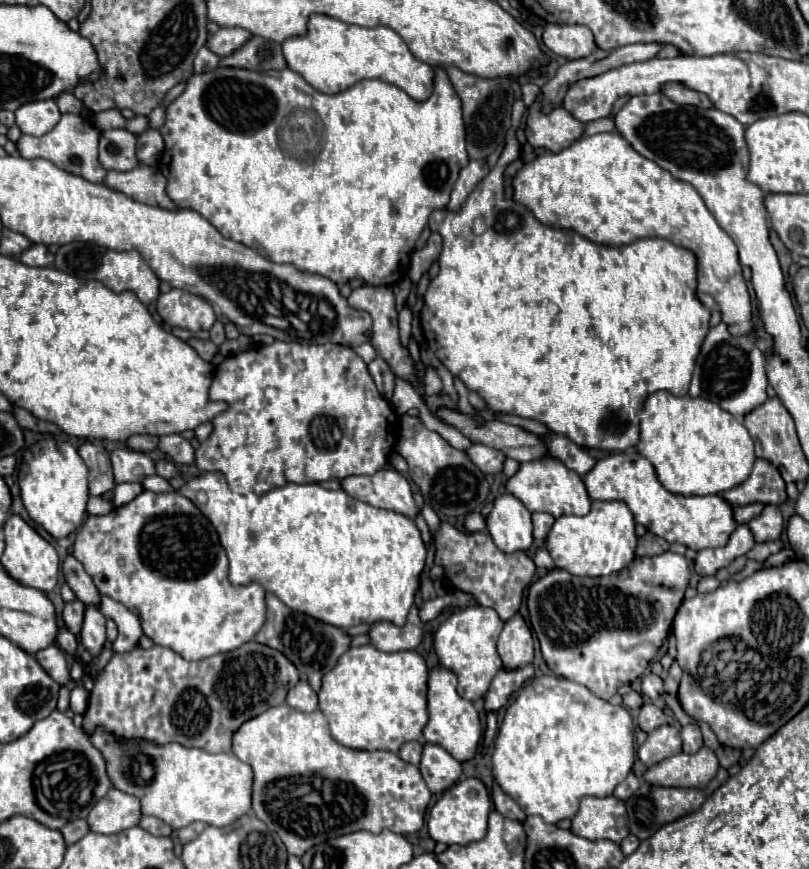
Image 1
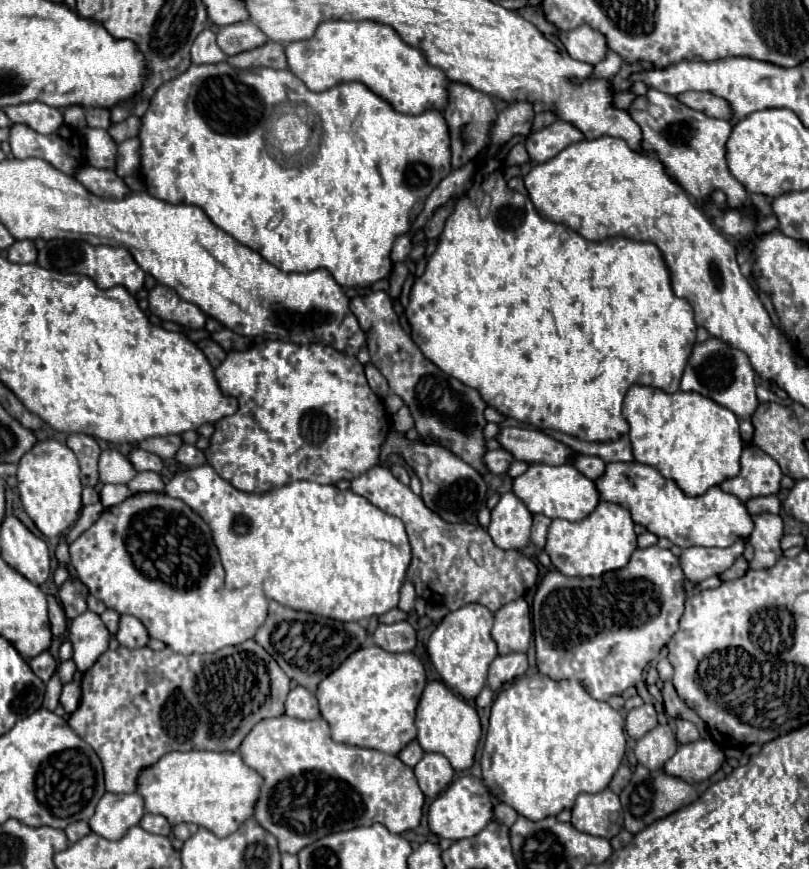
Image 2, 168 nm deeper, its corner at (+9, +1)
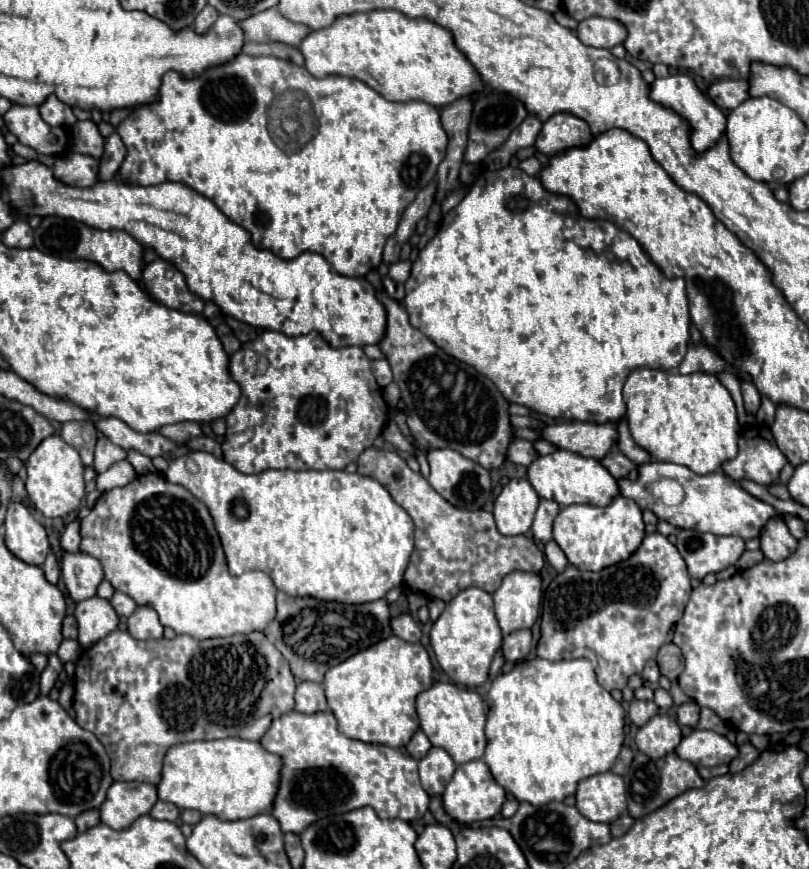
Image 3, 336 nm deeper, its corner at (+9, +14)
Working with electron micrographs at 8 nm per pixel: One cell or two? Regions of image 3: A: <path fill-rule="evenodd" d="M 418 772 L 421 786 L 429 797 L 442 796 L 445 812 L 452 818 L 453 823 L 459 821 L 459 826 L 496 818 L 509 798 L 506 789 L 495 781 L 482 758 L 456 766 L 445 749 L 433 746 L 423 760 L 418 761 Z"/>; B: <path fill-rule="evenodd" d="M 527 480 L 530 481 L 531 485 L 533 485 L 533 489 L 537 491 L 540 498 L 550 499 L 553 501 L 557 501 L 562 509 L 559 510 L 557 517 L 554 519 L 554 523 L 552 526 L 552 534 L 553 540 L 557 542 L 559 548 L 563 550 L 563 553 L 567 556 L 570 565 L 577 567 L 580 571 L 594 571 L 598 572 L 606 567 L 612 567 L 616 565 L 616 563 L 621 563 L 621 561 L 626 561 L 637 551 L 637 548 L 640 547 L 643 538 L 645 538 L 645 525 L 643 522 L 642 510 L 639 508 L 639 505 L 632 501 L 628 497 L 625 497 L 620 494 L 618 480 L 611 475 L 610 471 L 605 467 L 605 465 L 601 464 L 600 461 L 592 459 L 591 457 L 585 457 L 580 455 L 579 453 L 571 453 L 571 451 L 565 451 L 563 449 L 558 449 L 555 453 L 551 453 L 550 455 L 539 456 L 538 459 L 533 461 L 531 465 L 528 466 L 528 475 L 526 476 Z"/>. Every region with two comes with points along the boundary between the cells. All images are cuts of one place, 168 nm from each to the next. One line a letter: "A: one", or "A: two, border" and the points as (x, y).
A: two, border (456, 766), (448, 781), (442, 795)
B: two, border (619, 494), (605, 506), (574, 503), (566, 504), (562, 507)

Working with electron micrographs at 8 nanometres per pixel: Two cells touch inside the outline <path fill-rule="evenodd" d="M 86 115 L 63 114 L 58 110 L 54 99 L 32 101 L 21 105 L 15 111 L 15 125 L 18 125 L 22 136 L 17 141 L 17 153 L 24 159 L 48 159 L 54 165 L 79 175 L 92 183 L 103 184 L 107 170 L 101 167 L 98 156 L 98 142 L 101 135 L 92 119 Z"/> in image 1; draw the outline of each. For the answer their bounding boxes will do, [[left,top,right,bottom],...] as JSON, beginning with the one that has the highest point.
[[15,99,63,136],[17,113,107,184]]

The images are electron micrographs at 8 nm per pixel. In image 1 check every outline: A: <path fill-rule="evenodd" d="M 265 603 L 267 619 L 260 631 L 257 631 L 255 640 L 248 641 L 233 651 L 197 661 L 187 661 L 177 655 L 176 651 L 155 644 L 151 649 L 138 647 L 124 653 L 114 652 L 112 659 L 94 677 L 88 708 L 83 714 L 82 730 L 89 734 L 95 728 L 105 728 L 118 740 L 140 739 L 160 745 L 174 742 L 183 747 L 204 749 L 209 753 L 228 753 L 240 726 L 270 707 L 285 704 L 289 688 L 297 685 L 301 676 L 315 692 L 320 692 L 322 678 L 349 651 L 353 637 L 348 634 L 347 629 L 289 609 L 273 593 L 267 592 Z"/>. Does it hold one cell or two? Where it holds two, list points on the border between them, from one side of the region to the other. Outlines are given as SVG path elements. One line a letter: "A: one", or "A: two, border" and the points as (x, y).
A: two, border (254, 640), (279, 650), (301, 675)

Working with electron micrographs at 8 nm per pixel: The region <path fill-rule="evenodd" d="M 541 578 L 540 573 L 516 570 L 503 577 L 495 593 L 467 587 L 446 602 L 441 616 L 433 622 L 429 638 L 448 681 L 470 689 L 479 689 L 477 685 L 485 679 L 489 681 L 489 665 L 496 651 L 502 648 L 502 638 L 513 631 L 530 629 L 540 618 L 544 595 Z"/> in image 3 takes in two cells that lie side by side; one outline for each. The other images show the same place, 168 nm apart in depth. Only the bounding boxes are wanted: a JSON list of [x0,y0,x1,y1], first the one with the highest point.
[[492,571,543,636],[430,587,502,689]]

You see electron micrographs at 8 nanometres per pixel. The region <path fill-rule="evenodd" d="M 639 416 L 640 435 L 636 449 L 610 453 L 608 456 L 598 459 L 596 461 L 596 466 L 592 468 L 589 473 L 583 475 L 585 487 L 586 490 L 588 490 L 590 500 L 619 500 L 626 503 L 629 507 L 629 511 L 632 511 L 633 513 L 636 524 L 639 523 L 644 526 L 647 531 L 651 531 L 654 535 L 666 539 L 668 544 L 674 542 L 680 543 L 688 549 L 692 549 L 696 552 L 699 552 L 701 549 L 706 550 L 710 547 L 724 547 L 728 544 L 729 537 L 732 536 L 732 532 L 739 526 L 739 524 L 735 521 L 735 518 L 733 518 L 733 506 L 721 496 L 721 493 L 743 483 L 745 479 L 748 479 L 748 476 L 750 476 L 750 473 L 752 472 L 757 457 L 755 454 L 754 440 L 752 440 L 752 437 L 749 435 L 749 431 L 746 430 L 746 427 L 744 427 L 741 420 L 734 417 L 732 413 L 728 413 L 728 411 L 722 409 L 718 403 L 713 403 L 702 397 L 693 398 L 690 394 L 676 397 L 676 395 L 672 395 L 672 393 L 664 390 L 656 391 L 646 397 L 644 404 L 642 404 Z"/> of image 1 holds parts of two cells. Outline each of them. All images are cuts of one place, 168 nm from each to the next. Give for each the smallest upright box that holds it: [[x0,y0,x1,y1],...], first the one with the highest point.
[[636,390,757,496],[583,449,739,552]]

